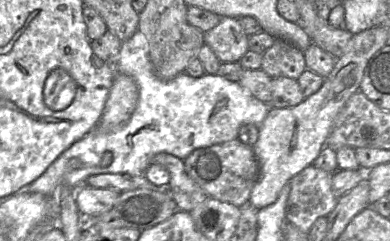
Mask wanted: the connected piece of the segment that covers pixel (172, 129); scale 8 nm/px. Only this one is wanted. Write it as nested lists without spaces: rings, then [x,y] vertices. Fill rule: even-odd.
[[[137,32],[121,43],[116,65],[117,73],[124,73],[133,78],[138,86],[138,101],[128,122],[117,131],[102,132],[92,129],[83,138],[73,143],[55,159],[36,180],[28,186],[28,192],[51,196],[59,185],[68,185],[75,190],[85,184],[89,176],[116,173],[144,175],[152,158],[158,153],[168,153],[184,160],[194,150],[225,143],[238,138],[239,128],[244,124],[258,127],[264,121],[270,105],[261,102],[238,82],[229,81],[218,75],[202,75],[193,78],[185,72],[169,81],[161,81],[154,74],[154,67],[149,58],[149,45],[146,37]]]

